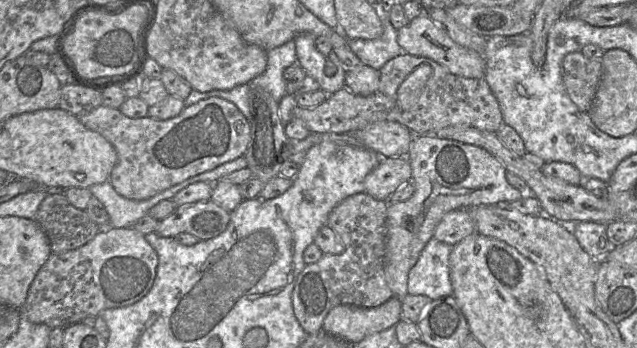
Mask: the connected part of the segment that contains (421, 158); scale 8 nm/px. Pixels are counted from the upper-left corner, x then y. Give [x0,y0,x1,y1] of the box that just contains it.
[384,135,526,301]

